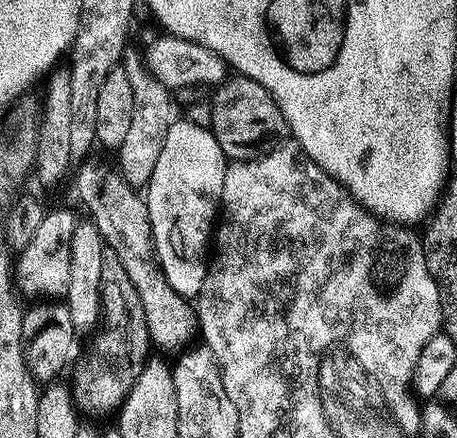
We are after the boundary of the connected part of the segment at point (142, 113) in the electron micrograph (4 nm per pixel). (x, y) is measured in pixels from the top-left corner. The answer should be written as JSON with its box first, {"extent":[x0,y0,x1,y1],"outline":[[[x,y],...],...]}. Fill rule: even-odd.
{"extent":[118,47,182,186],"outline":[[[125,47],[122,66],[130,78],[130,87],[134,93],[134,115],[126,138],[118,150],[118,156],[120,156],[118,171],[124,176],[127,184],[146,186],[150,182],[150,174],[154,174],[154,162],[158,162],[158,154],[162,154],[162,142],[166,142],[166,130],[170,130],[175,120],[181,119],[182,108],[173,89],[150,75],[141,49],[132,47]]]}

